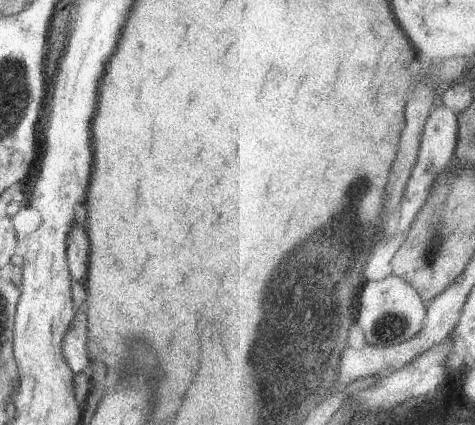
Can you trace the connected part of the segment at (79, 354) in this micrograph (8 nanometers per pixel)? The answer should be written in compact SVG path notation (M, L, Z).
M79 308L64 337L63 353L74 374L84 371L88 362L90 362L88 347L90 337L88 336L87 324L87 314Z

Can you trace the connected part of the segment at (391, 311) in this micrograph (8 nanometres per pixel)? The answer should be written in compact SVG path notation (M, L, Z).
M392 274L380 279L380 282L370 282L362 294L360 304L360 324L358 327L366 332L366 339L372 345L396 346L416 338L427 325L430 304L423 294L404 277Z

